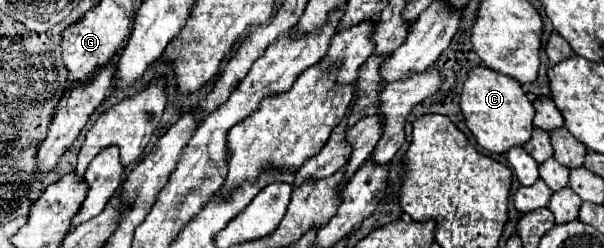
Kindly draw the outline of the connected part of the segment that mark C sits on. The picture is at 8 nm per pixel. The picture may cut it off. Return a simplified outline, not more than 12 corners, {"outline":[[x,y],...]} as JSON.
{"outline":[[468,69],[460,109],[476,143],[506,153],[530,139],[522,85]]}

